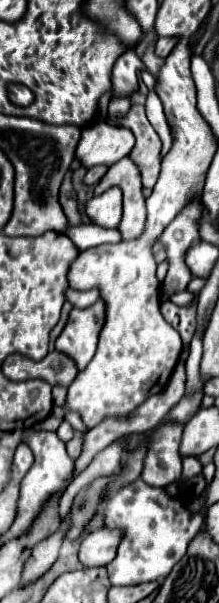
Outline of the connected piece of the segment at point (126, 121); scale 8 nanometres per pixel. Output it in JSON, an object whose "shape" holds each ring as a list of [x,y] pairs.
{"shape":[[[134,104],[128,110],[128,114],[124,114],[122,118],[112,118],[110,114],[106,114],[102,120],[112,124],[112,126],[132,130],[132,134],[136,138],[136,144],[134,144],[132,152],[128,154],[128,158],[138,166],[144,186],[154,188],[154,184],[158,180],[158,174],[160,174],[162,142],[160,142],[160,136],[156,134],[156,130],[152,128],[152,124],[146,118],[144,106]]]}

